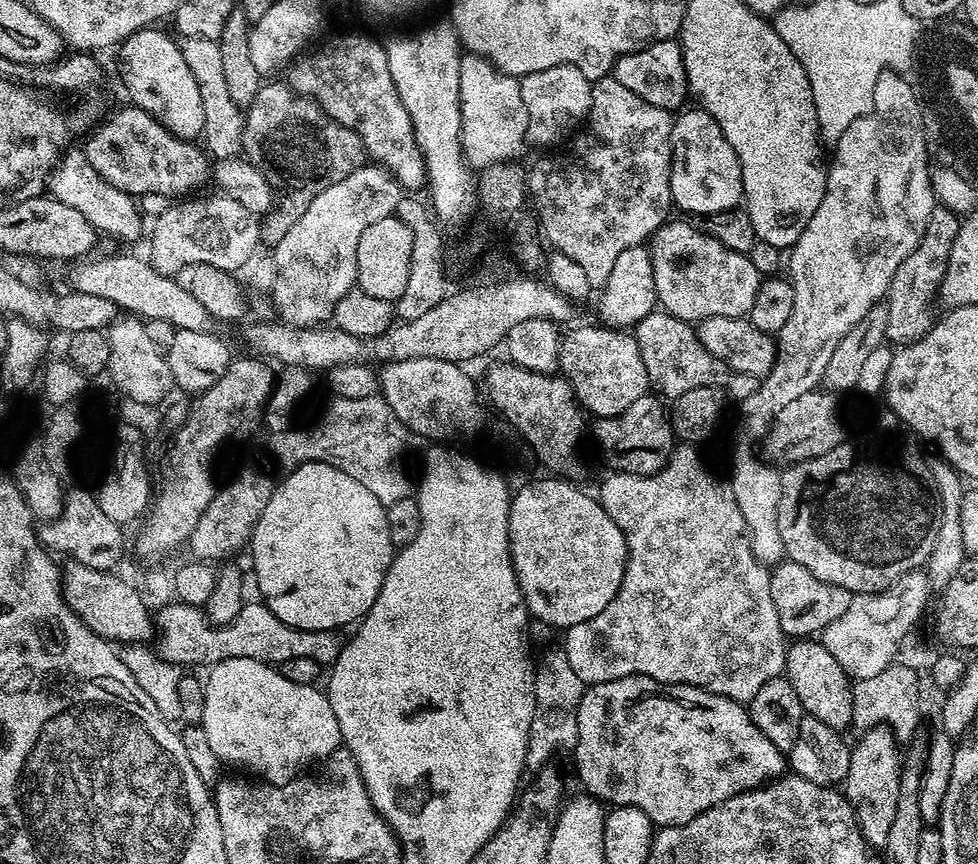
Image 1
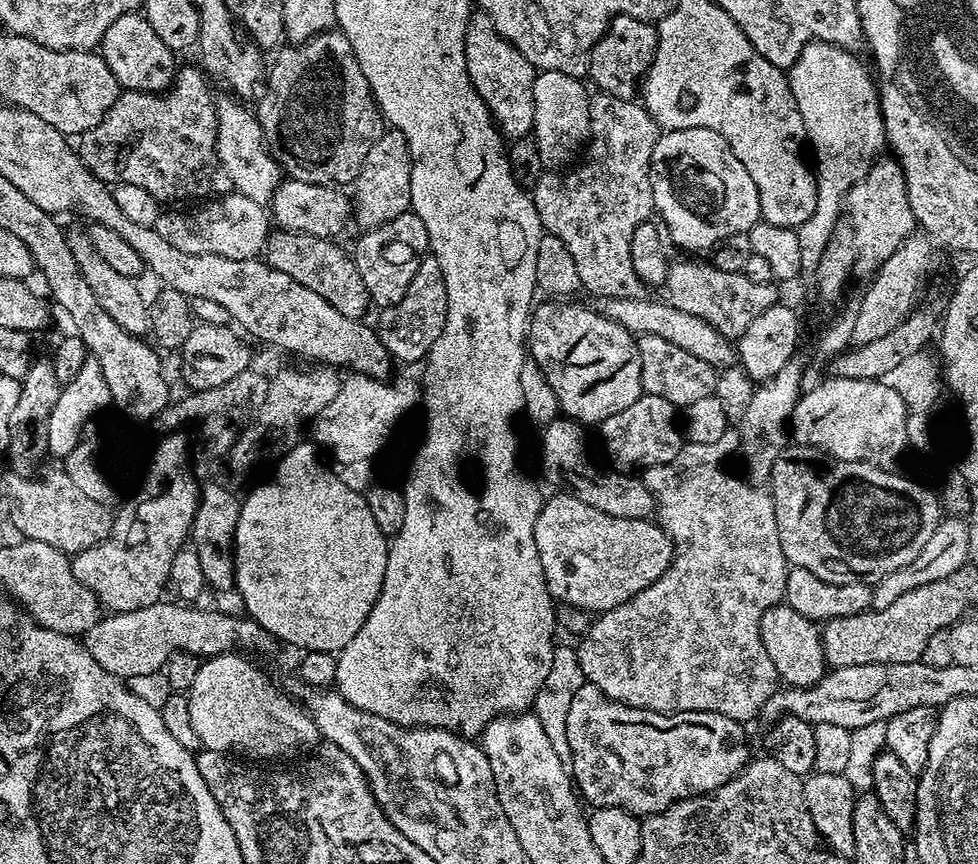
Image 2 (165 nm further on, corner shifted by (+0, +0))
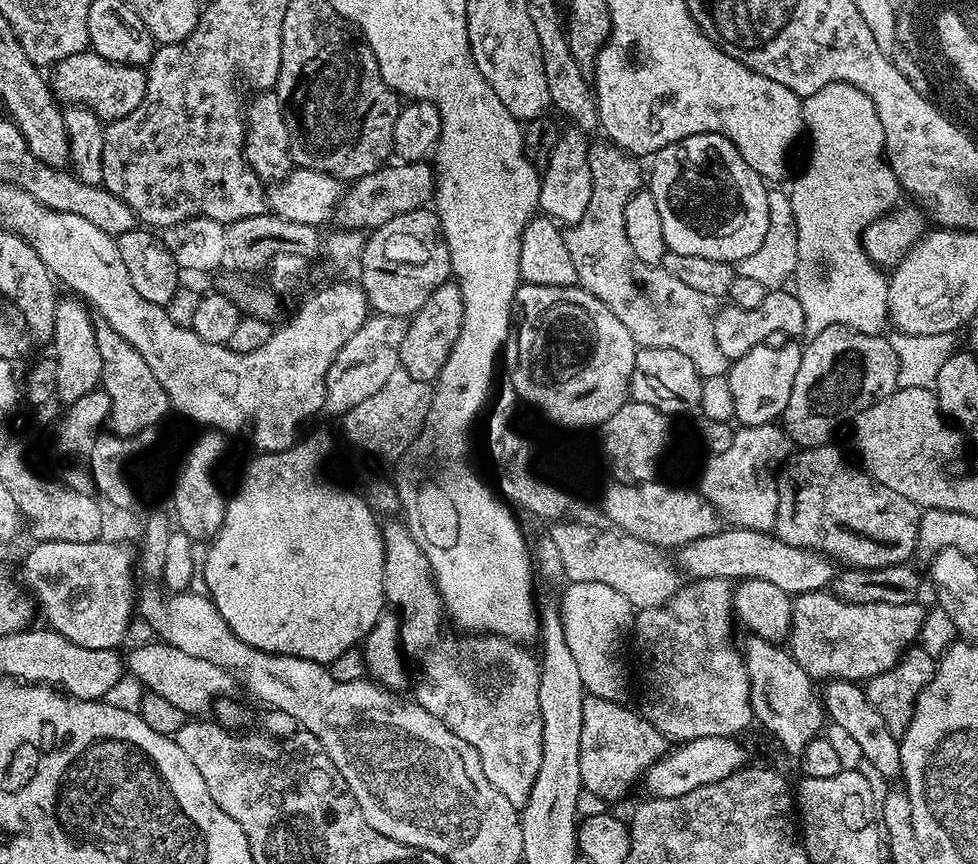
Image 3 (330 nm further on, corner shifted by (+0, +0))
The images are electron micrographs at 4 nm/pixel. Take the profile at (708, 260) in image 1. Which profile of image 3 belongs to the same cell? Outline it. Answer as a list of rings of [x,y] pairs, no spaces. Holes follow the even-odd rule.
[[[768,290],[762,302],[753,309],[727,306],[713,315],[714,335],[722,354],[729,362],[750,354],[754,346],[771,341],[773,338],[800,338],[805,335],[806,314],[802,314],[802,302],[798,302],[795,291]]]

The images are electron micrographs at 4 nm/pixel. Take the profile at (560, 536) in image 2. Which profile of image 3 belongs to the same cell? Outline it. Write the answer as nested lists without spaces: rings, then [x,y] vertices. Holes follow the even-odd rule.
[[[725,527],[706,538],[698,538],[684,545],[679,549],[678,556],[679,571],[684,574],[689,572],[692,575],[689,577],[701,580],[722,578],[729,582],[765,580],[793,597],[803,592],[825,591],[838,575],[837,565],[821,552],[790,546],[772,532],[759,532],[753,528]]]

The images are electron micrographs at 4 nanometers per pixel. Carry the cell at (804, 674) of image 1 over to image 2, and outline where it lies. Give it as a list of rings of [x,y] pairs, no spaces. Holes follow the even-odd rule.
[[[781,602],[762,614],[760,633],[766,646],[766,654],[770,654],[770,662],[774,662],[777,677],[785,685],[809,688],[824,677],[826,665],[820,641],[821,629],[817,621],[798,614],[798,610],[791,608],[787,602]]]

